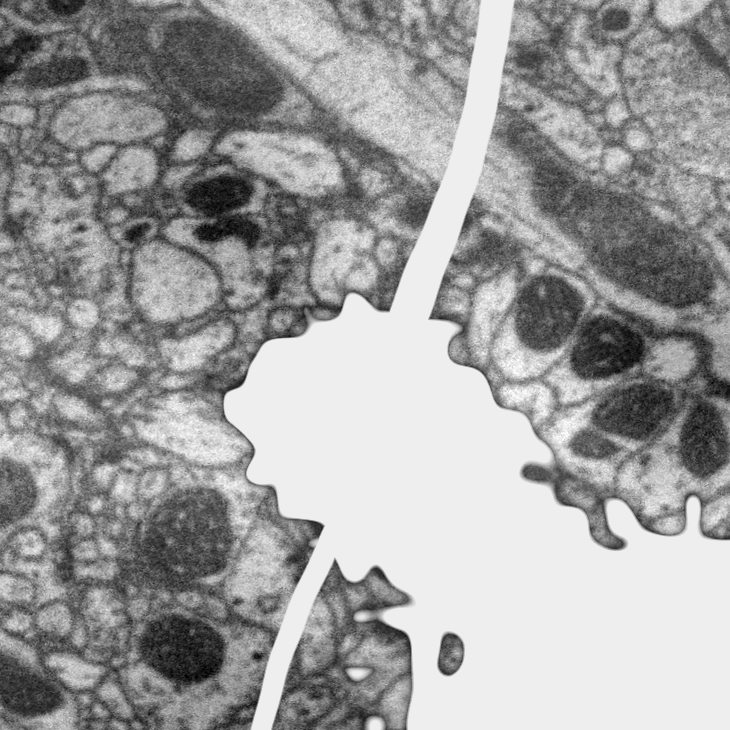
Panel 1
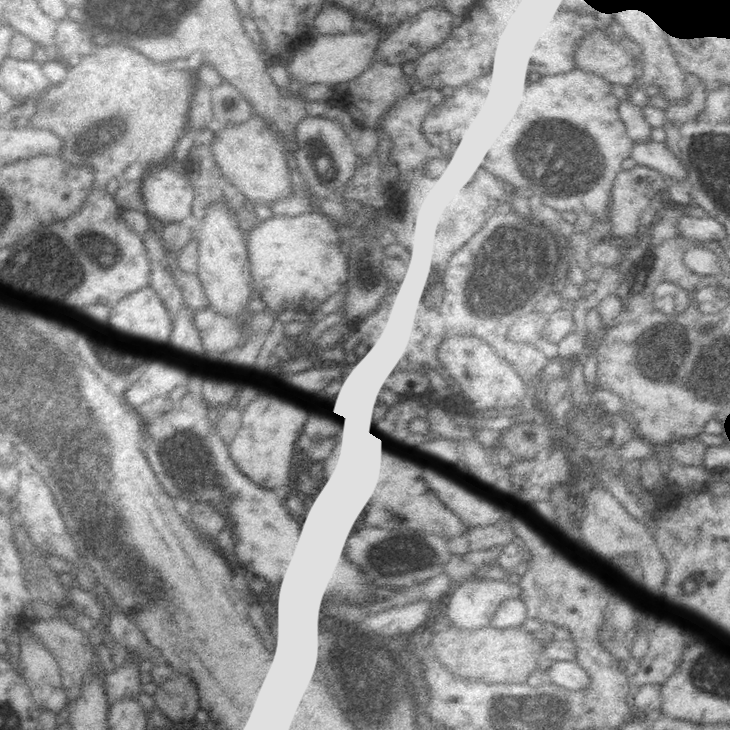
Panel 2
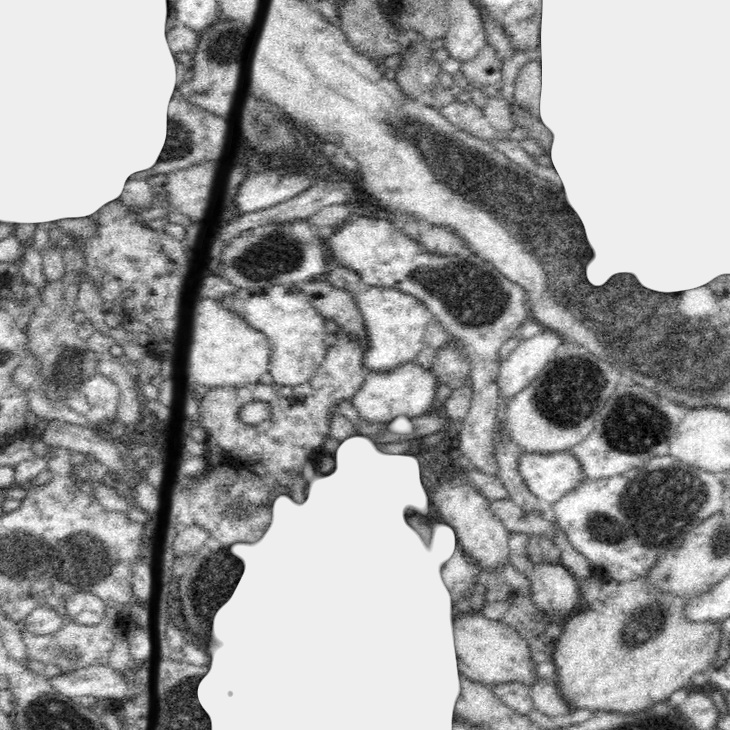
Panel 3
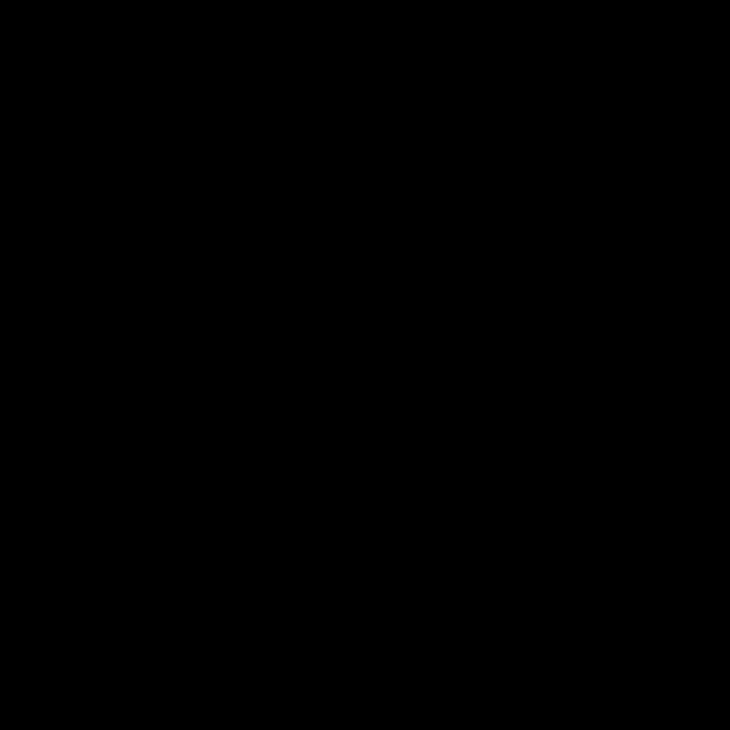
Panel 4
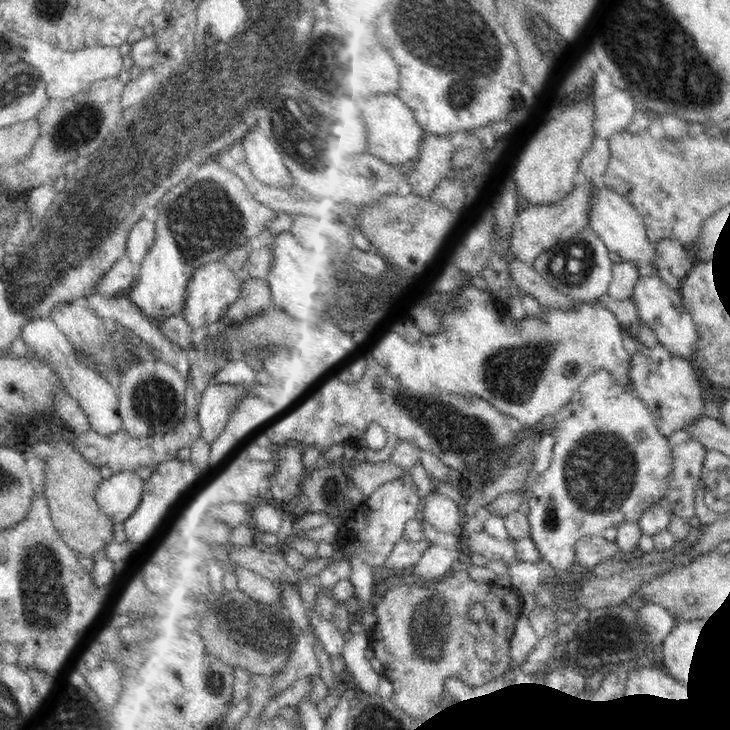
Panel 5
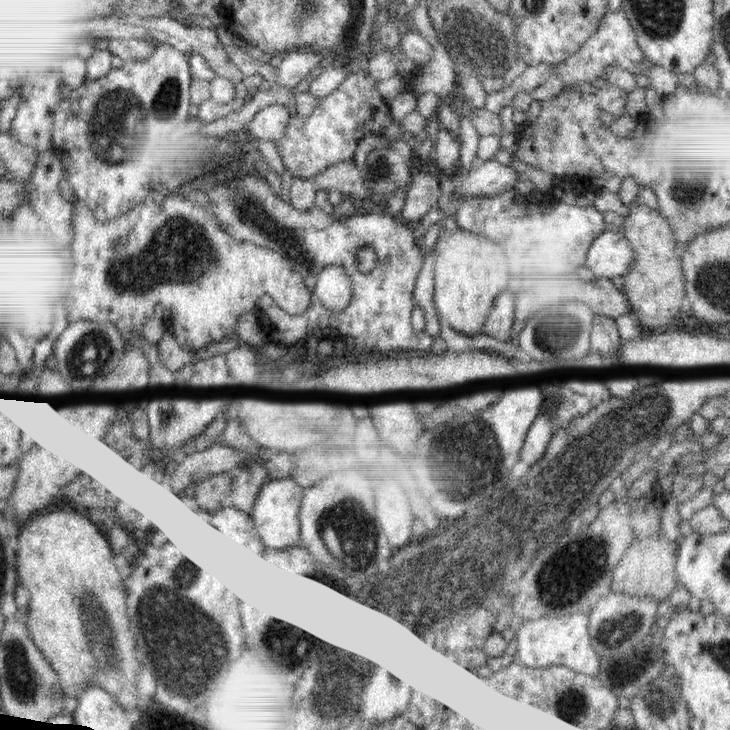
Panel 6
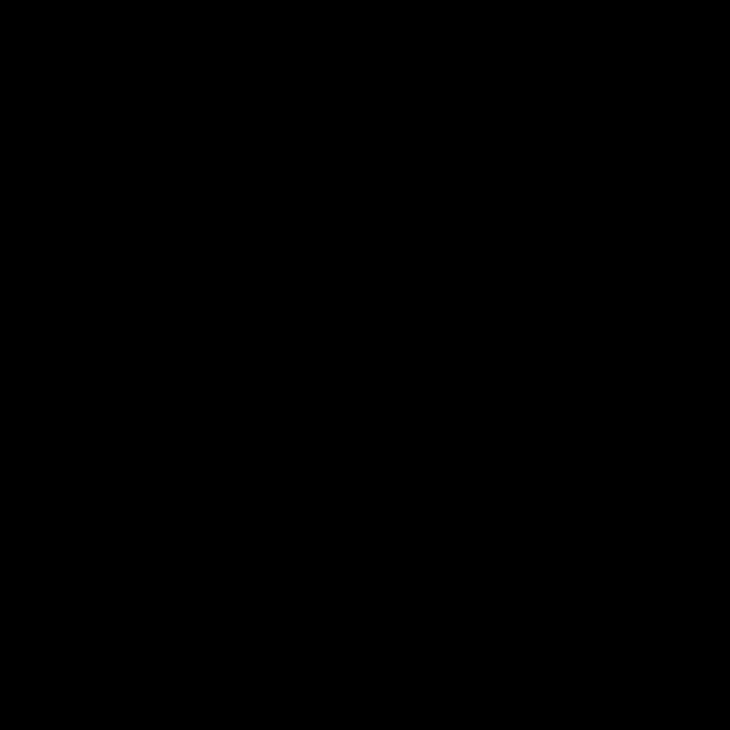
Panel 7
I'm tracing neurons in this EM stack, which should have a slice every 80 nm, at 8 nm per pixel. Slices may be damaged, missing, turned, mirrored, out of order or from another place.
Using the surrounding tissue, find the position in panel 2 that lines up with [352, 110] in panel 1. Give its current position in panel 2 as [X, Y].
[218, 591]

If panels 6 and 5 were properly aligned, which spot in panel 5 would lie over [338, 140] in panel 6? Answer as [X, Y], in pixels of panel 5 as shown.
[371, 507]

